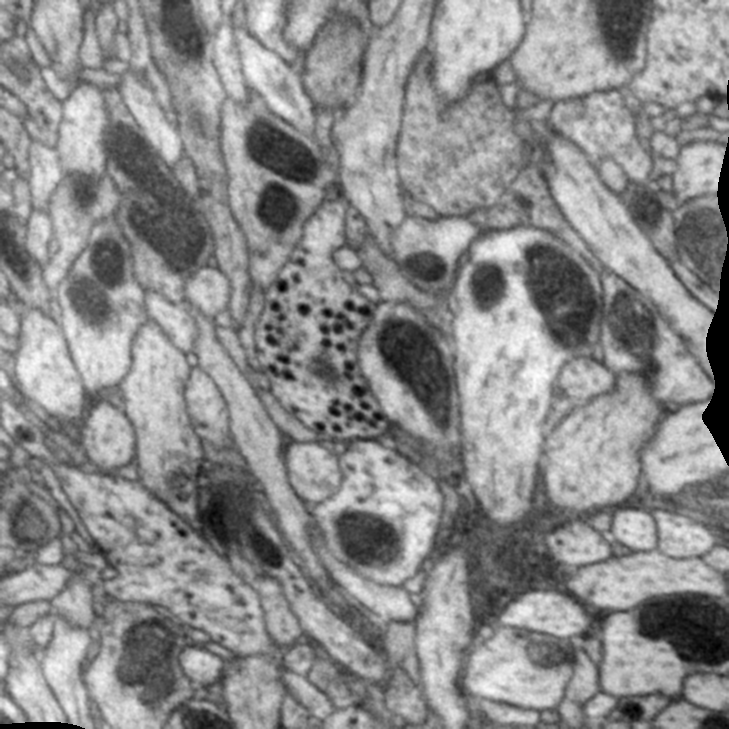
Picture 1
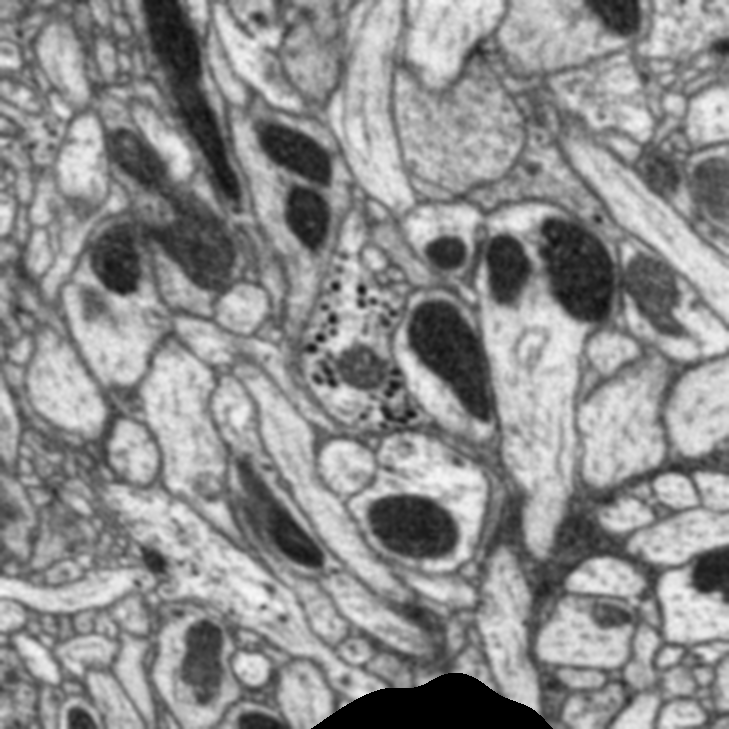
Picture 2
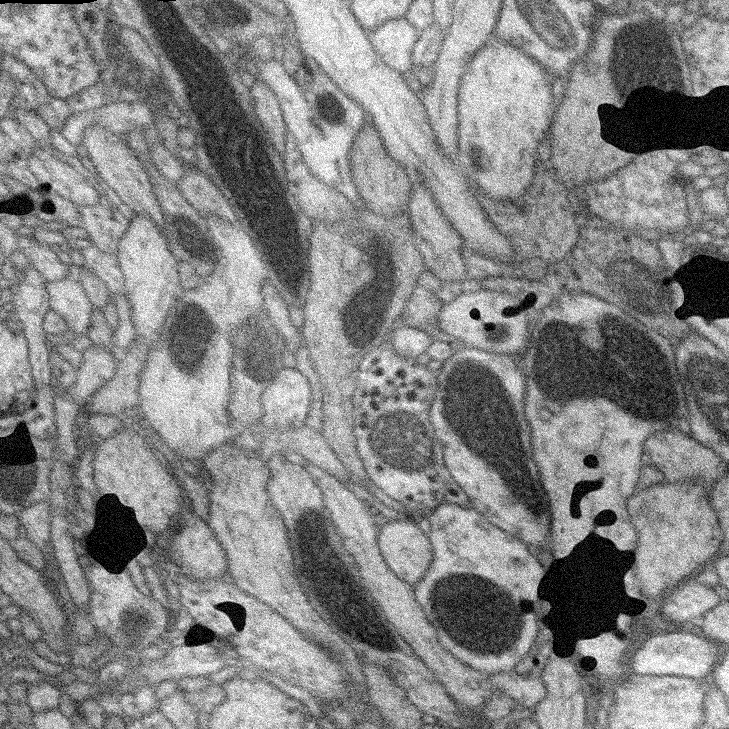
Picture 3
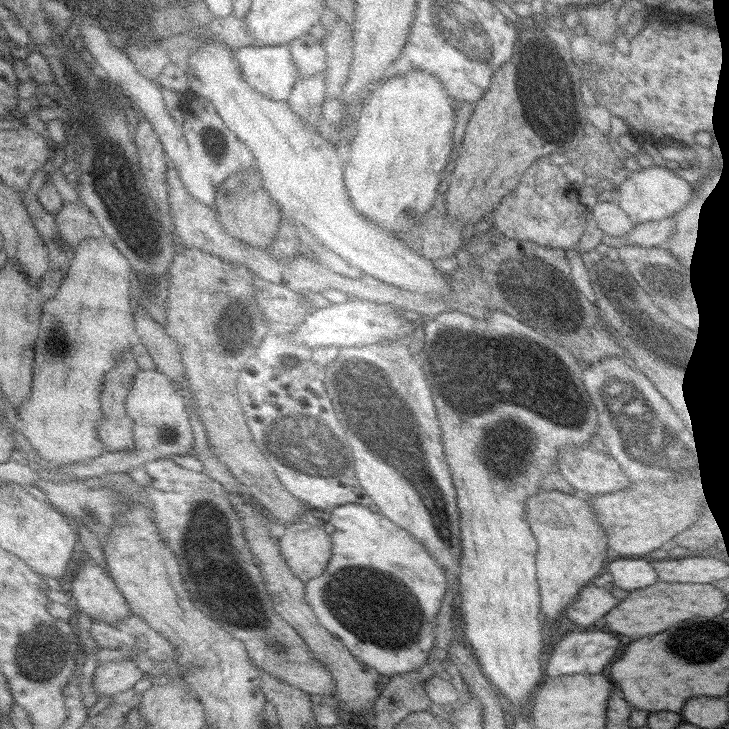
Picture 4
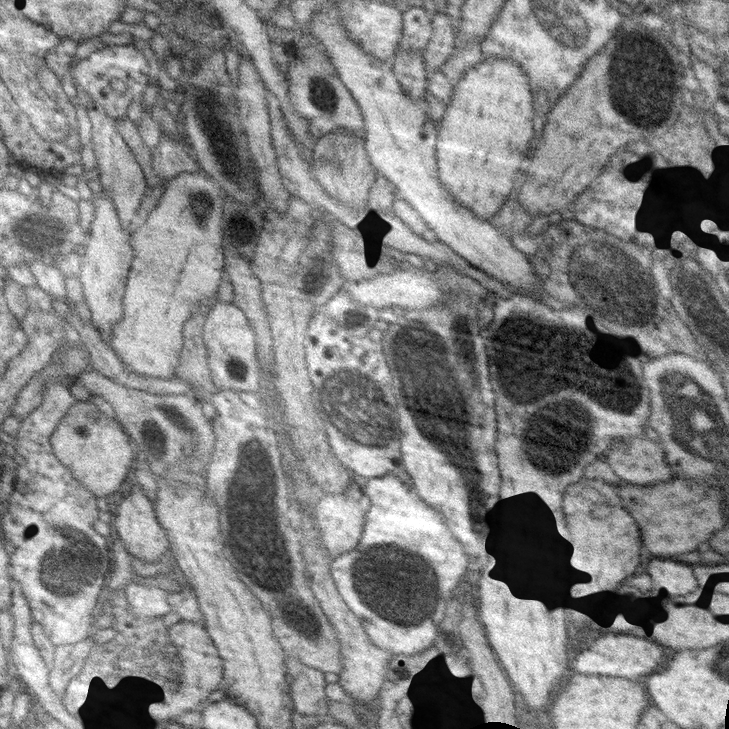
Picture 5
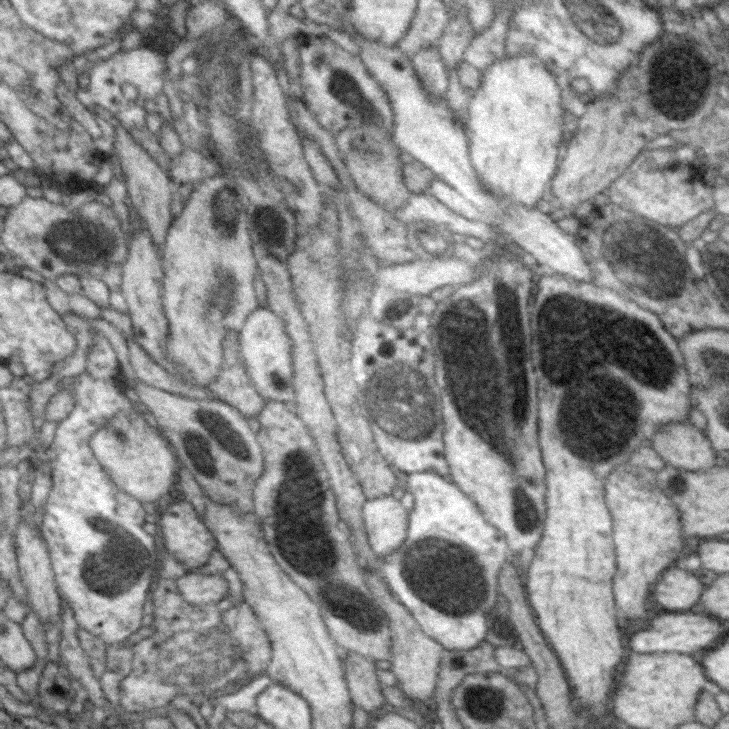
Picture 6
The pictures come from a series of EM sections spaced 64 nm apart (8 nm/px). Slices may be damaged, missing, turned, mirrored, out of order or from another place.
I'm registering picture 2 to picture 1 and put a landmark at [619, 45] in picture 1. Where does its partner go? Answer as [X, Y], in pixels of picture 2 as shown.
[616, 6]

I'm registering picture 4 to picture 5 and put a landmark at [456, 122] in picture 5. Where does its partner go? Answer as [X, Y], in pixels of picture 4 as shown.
[367, 152]

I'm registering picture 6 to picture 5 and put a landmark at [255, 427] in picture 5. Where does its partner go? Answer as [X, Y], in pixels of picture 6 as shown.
[299, 438]

